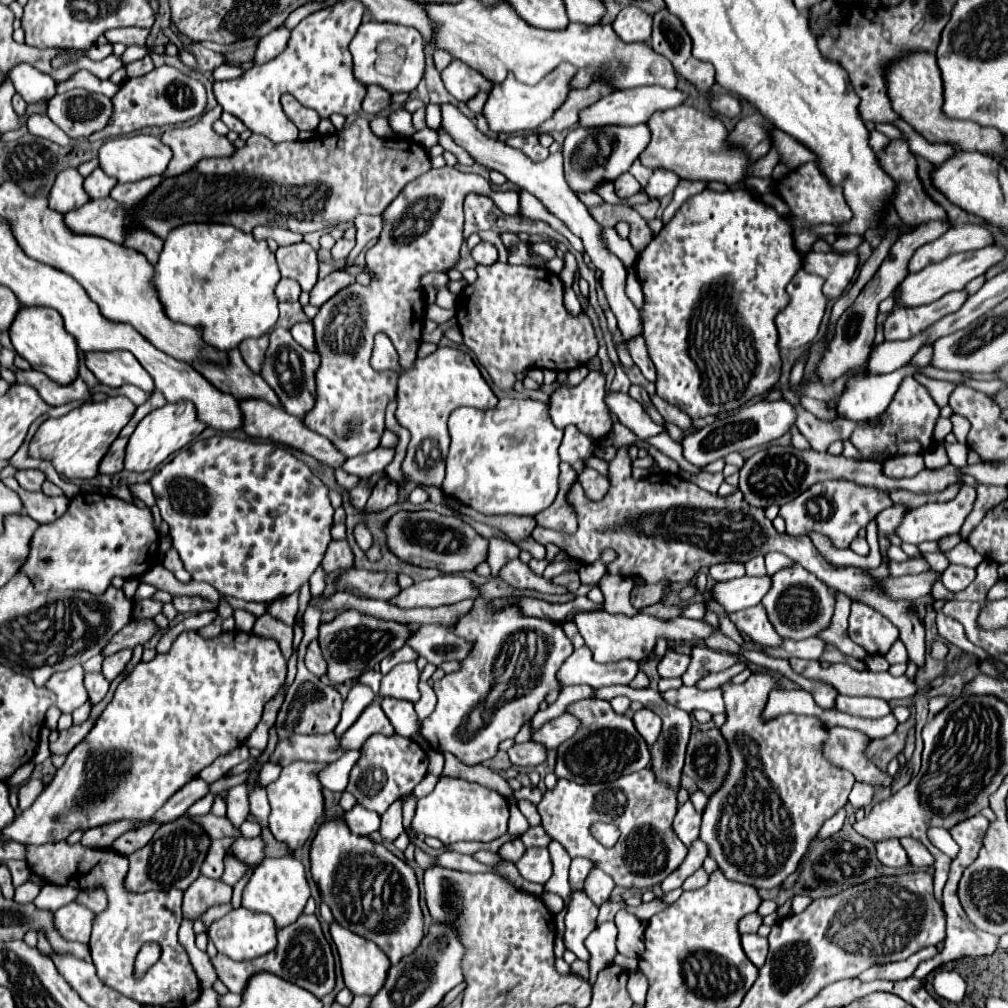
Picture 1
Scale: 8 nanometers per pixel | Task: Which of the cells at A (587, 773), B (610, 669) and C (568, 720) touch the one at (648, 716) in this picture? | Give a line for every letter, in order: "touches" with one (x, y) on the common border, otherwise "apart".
A: touches (638, 732)
B: apart
C: apart

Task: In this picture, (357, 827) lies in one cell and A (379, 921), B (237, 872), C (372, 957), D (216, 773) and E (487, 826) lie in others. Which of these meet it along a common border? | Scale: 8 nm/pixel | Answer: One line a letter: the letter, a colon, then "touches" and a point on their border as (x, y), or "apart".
A: touches (351, 830)
B: apart
C: apart
D: apart
E: apart

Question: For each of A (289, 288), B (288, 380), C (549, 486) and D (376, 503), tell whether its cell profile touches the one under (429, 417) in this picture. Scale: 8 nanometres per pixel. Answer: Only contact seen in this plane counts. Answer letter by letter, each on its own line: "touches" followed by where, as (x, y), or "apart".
A: apart
B: apart
C: touches (449, 434)
D: touches (398, 493)

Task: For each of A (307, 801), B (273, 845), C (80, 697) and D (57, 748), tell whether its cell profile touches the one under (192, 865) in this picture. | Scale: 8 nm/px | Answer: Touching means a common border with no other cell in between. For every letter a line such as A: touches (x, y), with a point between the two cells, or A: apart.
A: apart
B: apart
C: apart
D: apart

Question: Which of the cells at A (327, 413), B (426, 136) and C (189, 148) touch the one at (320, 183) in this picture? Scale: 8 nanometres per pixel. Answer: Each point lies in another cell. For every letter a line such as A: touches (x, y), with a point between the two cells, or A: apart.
A: touches (403, 188)
B: touches (418, 143)
C: touches (197, 162)

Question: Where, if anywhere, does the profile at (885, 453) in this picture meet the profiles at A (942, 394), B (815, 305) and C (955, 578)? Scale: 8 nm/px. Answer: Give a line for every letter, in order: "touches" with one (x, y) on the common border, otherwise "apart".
A: touches (928, 391)
B: apart
C: apart

